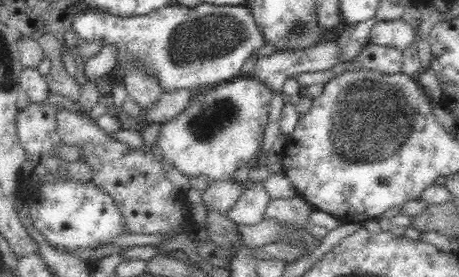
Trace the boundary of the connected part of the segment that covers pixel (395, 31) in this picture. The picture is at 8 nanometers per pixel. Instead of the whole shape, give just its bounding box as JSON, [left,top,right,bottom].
[368,18,415,52]

